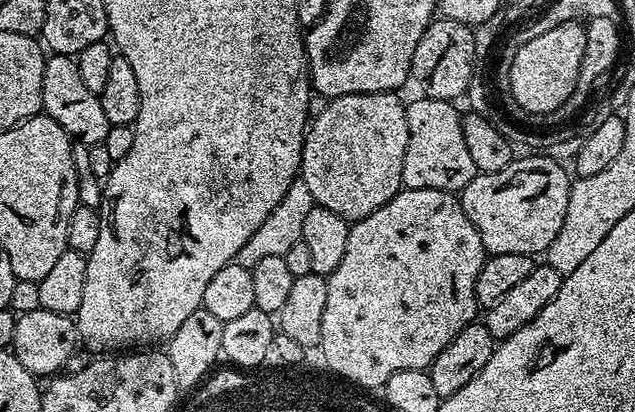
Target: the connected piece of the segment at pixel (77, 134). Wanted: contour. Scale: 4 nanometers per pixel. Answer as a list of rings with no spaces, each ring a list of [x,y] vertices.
[[[50,54],[45,60],[41,111],[51,116],[69,134],[70,139],[88,148],[104,143],[110,129],[107,113],[103,113],[101,97],[87,89],[87,84],[79,78],[76,58],[67,55]]]

